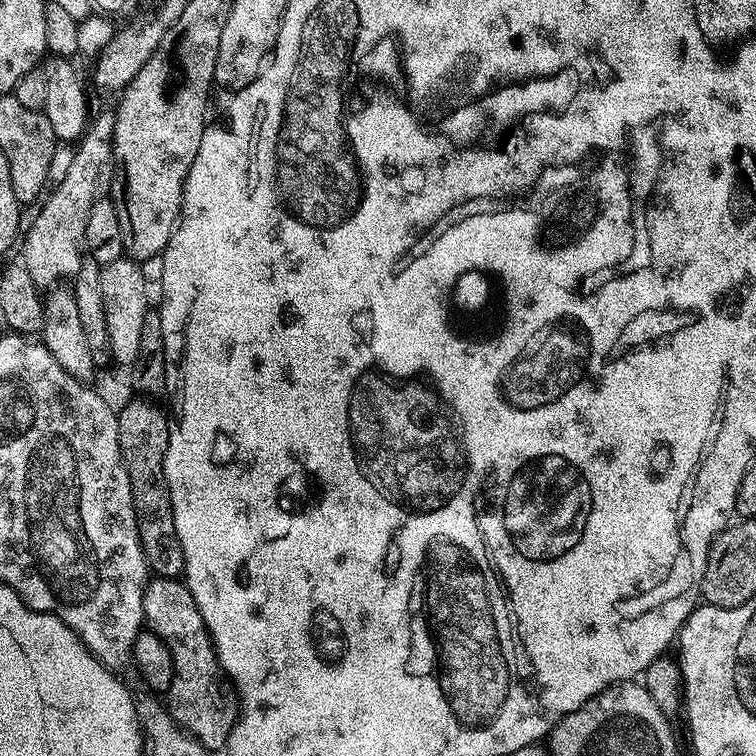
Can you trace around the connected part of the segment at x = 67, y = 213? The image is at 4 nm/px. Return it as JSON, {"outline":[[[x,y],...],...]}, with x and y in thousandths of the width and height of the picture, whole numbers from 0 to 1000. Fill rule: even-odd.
{"outline":[[[152,152],[132,153],[120,160],[119,168],[106,180],[99,192],[101,202],[90,206],[93,220],[81,243],[62,255],[54,272],[54,282],[45,299],[30,308],[32,340],[29,348],[49,382],[69,384],[81,373],[98,368],[106,356],[108,319],[114,304],[114,287],[119,272],[144,253],[151,218],[148,214],[148,168]]]}

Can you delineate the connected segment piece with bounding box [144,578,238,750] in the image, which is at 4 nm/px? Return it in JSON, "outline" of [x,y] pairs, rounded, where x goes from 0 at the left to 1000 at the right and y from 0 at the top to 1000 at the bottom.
{"outline":[[[233,765],[197,766],[196,774],[190,776],[190,823],[194,835],[214,844],[214,849],[220,849],[230,876],[230,897],[220,917],[222,943],[250,974],[257,974],[267,988],[276,992],[295,991],[302,983],[302,972],[307,968],[307,962],[312,958],[315,931],[299,909],[299,899],[286,869],[286,857],[280,852],[280,840],[275,837],[272,823],[251,786],[247,771]]]}

